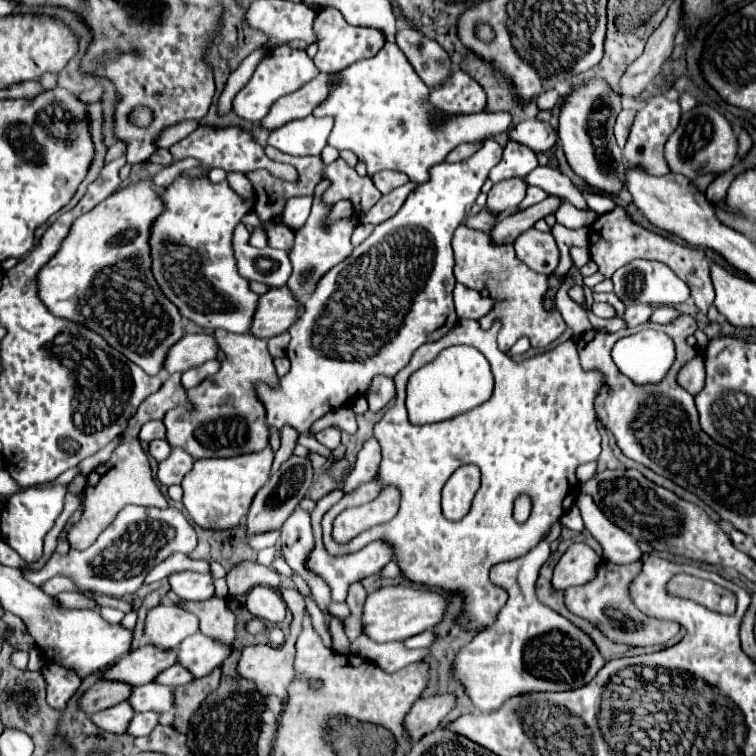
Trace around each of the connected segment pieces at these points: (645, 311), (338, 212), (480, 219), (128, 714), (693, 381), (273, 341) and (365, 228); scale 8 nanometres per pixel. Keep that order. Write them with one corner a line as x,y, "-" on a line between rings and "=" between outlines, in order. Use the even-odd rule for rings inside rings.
633,305
625,311
623,319
625,319
625,327
637,327
641,323
647,323
649,317
653,313
651,305
=
343,200
335,203
329,219
343,219
343,217
349,217
349,215
353,215
352,204
348,200
=
481,209
479,213
469,213
469,215
463,219
463,225
467,225
469,229
487,233
487,231
495,225
495,217
493,217
487,209
=
123,701
119,705
111,707
111,709
105,709
105,711
99,711
95,715
91,715
91,721
103,731
121,735
121,733
125,733
127,723
131,721
133,715
135,715
135,711
131,711
131,705
127,701
=
695,357
693,363
687,363
683,371
679,371
679,385
689,391
693,397
705,387
705,365
701,357
=
287,331
281,333
281,335
277,335
277,337
271,337
271,339
267,341
267,349
269,349
269,353
271,353
273,359
275,359
275,357
285,357
287,345
289,345
289,333
287,333
=
363,223
363,225
359,225
357,229
355,229
355,233
353,233
353,237
351,237
351,241
353,241
353,245
359,245
359,243
363,243
371,233
373,233
373,229
375,229
375,225
371,227
371,223

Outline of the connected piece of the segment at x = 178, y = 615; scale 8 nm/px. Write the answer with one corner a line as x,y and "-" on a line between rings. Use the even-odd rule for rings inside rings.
159,603
157,607
153,607
147,613
145,619
145,635
149,637
149,645
155,645
159,649
179,649
181,641
193,633
199,631
199,619
195,619
195,615
183,611
181,607
173,605
173,603

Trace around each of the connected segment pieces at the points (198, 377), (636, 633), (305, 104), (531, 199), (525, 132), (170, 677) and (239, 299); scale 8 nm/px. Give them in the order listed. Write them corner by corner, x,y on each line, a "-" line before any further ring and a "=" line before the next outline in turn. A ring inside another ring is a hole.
213,359
213,361
205,361
203,365
185,371
183,377
181,377
181,383
183,383
185,389
191,389
191,387
197,387
203,379
211,377
211,375
217,373
217,371
219,371
219,361
215,361
215,359
=
603,561
599,565
599,573
593,581
565,591
565,603
573,613
593,621
611,641
631,643
631,645
641,645
641,647
659,645
663,641
669,641
673,637
673,633
669,633
667,627
663,631
663,621
647,617
629,599
629,585
637,577
639,571
641,571
641,561
635,561
629,565
615,565
615,563
=
319,73
311,83
303,85
299,91
293,91
291,95
277,99
271,105
269,113
259,121
259,125
267,131
273,131
289,121
311,115
311,111
325,99
327,91
331,91
331,75
=
527,187
527,197
521,201
519,209
527,209
527,207
543,201
545,197
547,197
547,193
543,189
539,189
539,187
=
531,119
519,123
511,133
509,139
519,139
519,143
531,147
535,153
549,151
557,143
557,131
551,127
551,123
=
173,665
165,671
161,671
153,683
159,683
159,685
167,685
167,687
179,687
179,685
187,685
189,681
193,679
193,675
185,669
185,667
179,667
179,665
=
179,175
171,185
161,191
161,201
165,205
163,213
153,221
149,231
151,247
151,271
159,283
163,295
179,307
179,313
203,329
227,329
231,333
247,333
251,327
251,315
255,313
255,295
249,289
249,283
239,277
235,267
235,255
231,247
233,229
241,217
253,209
255,199
243,199
237,195
227,181
211,183
207,175
201,177
183,177

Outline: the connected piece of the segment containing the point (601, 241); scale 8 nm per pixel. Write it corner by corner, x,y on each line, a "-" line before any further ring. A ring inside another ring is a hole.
615,207
613,211
599,215
595,223
589,227
589,239
591,239
591,259
599,265
599,273
603,273
607,279
619,267
623,267
625,263
631,263
633,259
661,261
661,263
667,263
667,267
671,267
671,271
691,287
691,297
703,313
707,313
707,309
713,305
715,293
713,293
713,285
709,277
709,261
703,249
683,247
679,243
673,243
667,237
641,229
637,223
633,223
633,219
623,207

